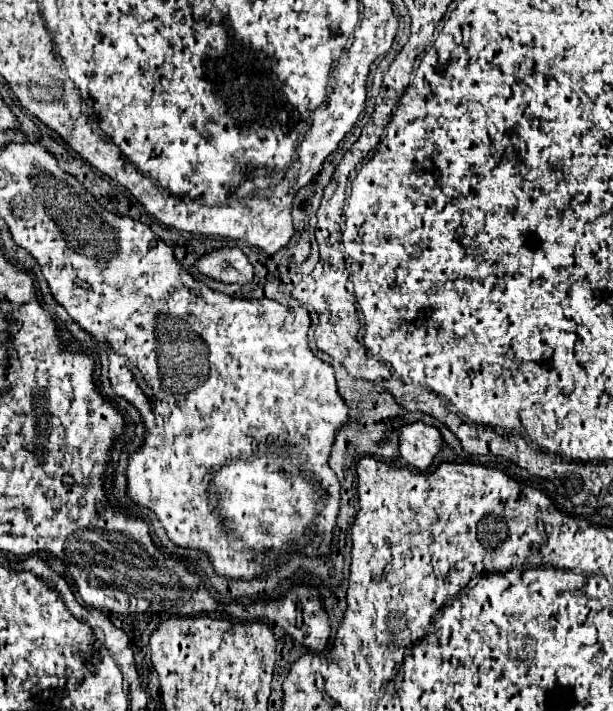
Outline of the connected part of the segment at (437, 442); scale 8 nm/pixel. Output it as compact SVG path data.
M424 422L406 424L400 428L400 454L416 470L426 472L442 450L442 434L436 426Z

